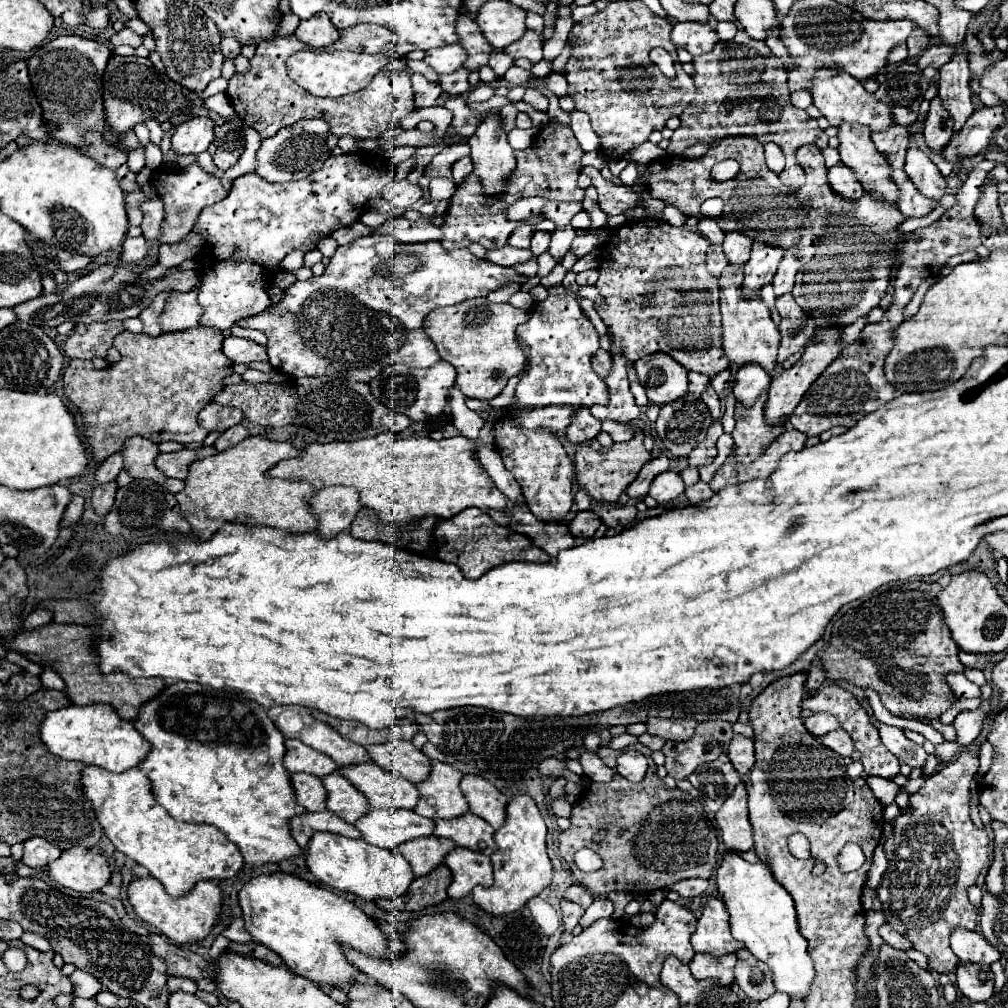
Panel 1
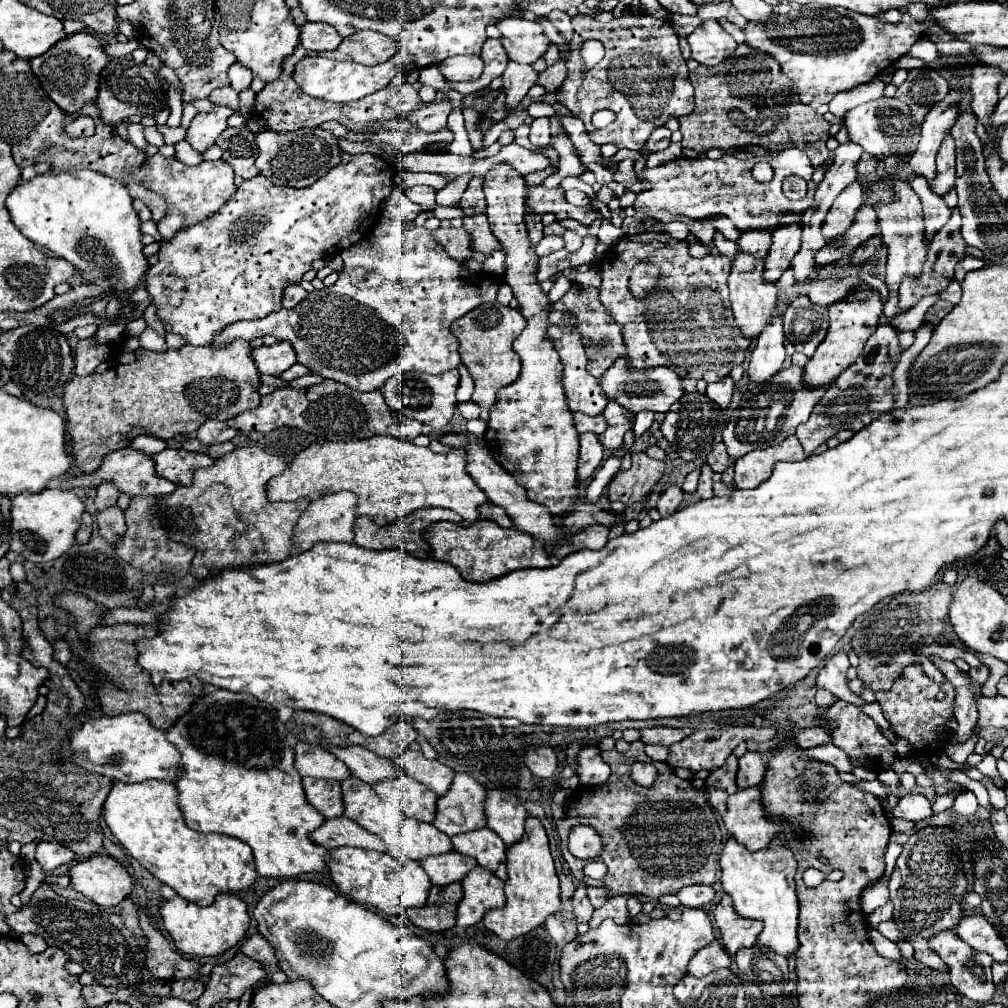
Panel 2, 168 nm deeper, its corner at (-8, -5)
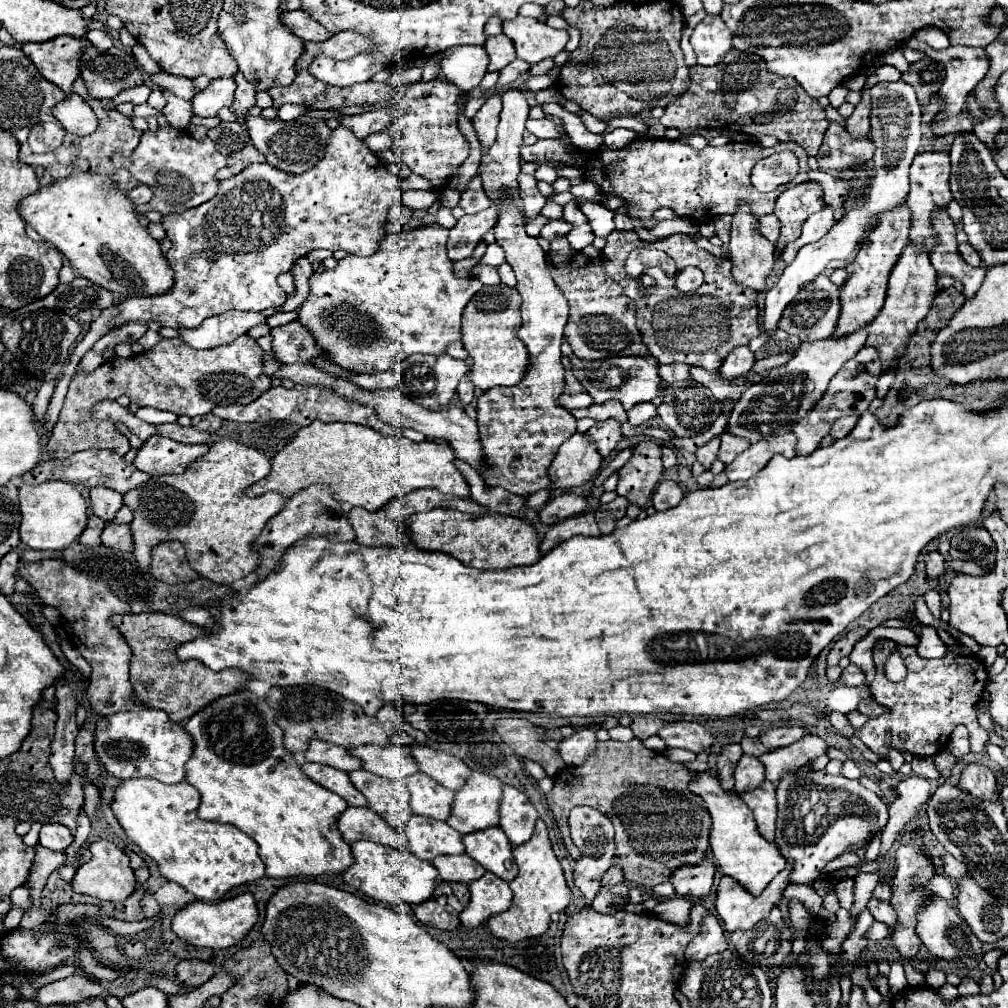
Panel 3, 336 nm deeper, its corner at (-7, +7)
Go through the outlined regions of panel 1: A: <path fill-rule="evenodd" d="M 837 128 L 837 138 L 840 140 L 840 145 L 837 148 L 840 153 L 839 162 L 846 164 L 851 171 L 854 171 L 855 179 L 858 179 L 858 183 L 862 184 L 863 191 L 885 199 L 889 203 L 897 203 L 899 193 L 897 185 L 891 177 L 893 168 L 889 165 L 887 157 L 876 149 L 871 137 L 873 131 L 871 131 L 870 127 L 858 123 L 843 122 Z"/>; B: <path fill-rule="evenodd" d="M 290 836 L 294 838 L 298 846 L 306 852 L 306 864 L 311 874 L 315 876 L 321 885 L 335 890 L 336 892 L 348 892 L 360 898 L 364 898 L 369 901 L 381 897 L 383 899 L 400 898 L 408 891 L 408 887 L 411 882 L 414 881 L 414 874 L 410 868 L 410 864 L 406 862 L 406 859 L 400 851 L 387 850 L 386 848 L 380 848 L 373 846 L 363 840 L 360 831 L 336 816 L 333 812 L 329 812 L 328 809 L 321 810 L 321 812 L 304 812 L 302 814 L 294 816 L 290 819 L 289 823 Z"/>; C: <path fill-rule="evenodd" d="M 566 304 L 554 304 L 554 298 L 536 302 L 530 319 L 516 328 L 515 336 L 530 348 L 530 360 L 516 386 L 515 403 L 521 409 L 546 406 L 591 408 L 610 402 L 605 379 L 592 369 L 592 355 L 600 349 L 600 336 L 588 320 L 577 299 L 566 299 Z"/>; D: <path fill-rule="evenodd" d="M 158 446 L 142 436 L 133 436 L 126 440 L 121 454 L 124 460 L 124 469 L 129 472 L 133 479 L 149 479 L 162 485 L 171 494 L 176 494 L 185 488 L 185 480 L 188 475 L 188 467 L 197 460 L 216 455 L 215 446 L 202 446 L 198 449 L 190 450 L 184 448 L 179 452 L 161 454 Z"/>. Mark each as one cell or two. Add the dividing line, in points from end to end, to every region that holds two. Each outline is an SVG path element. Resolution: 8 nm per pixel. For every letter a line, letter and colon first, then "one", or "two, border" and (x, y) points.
A: one
B: two, border (361, 837), (353, 838), (339, 833), (316, 831), (309, 838), (306, 851)
C: one
D: two, border (160, 453), (154, 459), (155, 465), (166, 475), (184, 481)

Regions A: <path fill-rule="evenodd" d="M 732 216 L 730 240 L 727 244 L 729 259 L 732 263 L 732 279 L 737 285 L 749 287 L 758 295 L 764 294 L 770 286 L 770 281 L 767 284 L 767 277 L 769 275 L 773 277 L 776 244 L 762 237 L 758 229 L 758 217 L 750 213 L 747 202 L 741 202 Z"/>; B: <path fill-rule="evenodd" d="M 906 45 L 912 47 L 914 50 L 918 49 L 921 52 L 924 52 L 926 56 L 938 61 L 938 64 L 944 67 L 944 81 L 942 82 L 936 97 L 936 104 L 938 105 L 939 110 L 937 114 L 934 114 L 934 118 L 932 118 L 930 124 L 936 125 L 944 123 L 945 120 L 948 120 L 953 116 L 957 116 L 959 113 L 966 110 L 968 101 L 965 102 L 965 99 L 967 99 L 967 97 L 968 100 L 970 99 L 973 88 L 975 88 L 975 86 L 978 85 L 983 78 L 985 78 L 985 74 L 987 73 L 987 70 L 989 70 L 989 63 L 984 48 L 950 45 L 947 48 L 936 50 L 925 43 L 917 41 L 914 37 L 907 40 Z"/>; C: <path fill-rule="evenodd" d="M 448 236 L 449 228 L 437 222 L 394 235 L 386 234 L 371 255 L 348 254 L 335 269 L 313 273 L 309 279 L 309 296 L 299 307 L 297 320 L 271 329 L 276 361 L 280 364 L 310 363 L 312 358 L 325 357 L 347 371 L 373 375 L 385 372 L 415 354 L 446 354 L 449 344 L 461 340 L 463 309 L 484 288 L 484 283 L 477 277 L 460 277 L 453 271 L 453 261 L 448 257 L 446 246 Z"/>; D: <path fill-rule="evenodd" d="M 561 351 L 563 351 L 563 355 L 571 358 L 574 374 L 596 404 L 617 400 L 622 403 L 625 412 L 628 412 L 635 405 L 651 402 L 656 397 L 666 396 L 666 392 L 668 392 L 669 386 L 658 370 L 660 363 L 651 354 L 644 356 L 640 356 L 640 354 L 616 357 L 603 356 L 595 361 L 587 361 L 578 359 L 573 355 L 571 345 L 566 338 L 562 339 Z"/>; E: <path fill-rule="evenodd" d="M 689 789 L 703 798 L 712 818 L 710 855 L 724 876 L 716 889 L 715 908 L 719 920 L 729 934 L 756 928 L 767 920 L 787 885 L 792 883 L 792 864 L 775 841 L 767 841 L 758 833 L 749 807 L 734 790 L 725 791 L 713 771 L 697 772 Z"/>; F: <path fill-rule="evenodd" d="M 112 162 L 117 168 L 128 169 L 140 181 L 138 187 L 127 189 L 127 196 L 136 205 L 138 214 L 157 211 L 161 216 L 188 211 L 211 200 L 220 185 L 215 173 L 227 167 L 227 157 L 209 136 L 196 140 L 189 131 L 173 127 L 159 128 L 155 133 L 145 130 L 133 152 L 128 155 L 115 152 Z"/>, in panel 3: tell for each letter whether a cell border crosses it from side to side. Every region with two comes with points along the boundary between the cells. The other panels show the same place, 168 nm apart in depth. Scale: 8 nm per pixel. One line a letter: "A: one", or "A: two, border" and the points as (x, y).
A: one
B: one
C: two, border (298, 319), (298, 322), (311, 335), (325, 356)
D: one
E: two, border (789, 861), (787, 866), (757, 896), (748, 892), (730, 876), (724, 876)
F: two, border (140, 184), (145, 184), (152, 191), (152, 196), (146, 203), (136, 206)

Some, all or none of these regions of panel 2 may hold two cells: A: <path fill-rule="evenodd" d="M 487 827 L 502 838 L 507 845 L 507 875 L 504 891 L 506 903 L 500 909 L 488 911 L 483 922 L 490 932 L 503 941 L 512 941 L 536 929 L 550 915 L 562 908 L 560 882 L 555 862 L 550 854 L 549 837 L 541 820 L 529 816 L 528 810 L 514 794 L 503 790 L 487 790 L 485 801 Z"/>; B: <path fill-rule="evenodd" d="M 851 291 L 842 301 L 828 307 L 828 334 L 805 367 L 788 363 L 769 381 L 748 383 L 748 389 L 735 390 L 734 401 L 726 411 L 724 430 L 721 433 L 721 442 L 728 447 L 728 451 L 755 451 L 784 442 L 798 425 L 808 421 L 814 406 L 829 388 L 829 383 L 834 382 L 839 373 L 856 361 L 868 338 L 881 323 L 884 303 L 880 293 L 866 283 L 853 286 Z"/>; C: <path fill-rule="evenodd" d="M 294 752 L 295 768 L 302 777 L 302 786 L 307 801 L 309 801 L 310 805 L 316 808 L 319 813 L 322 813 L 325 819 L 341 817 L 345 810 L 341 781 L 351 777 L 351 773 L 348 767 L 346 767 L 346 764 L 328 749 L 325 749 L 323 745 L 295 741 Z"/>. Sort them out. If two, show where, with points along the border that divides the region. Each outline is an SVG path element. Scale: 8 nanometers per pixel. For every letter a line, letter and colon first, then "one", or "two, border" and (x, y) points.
A: two, border (528, 815), (525, 820), (523, 835), (507, 847)
B: two, border (804, 367), (803, 376), (806, 383), (811, 386), (828, 384)
C: two, border (302, 778), (307, 775), (316, 778), (332, 778), (340, 782)

